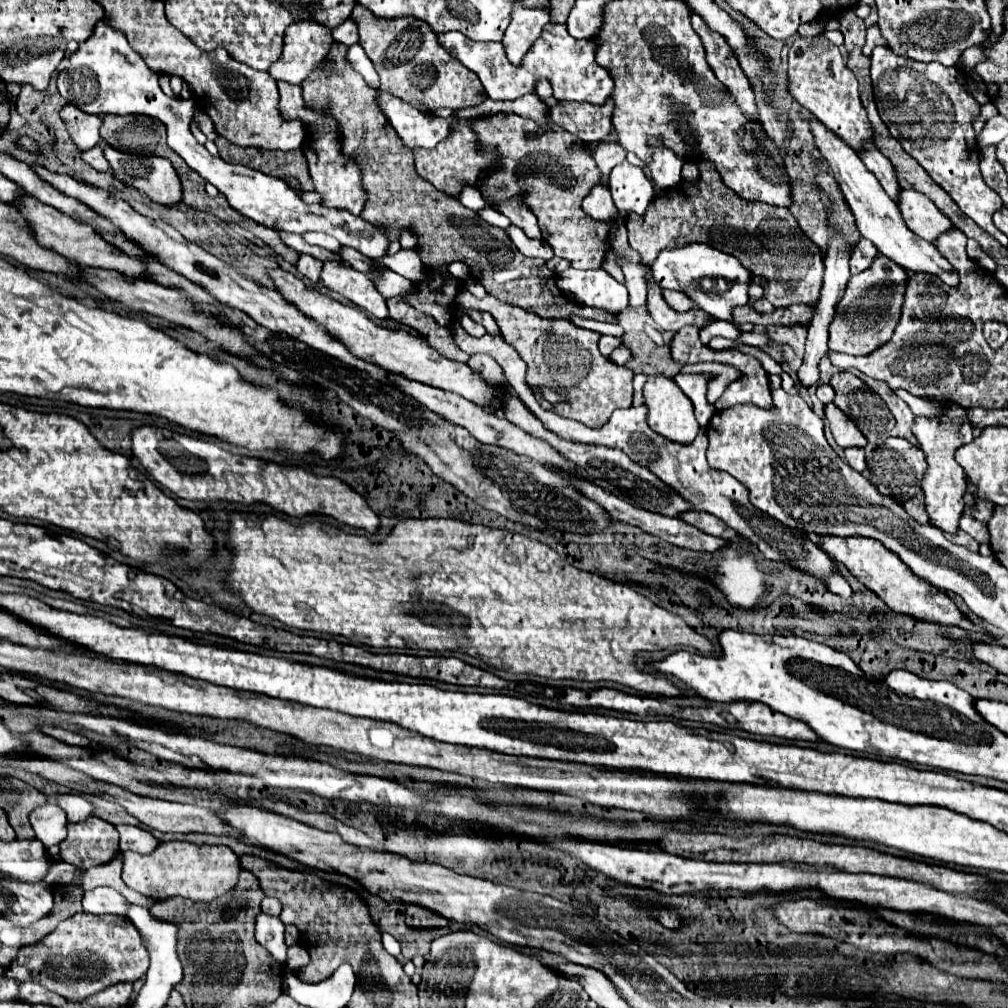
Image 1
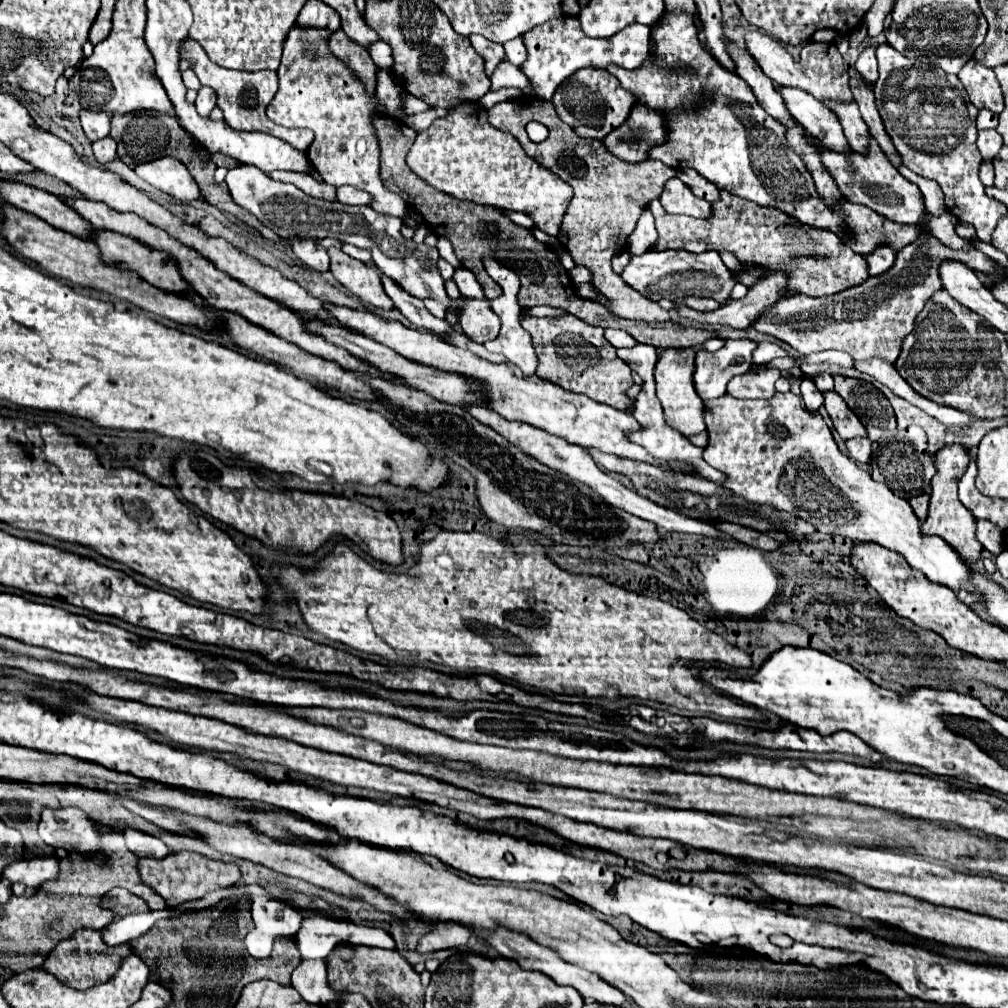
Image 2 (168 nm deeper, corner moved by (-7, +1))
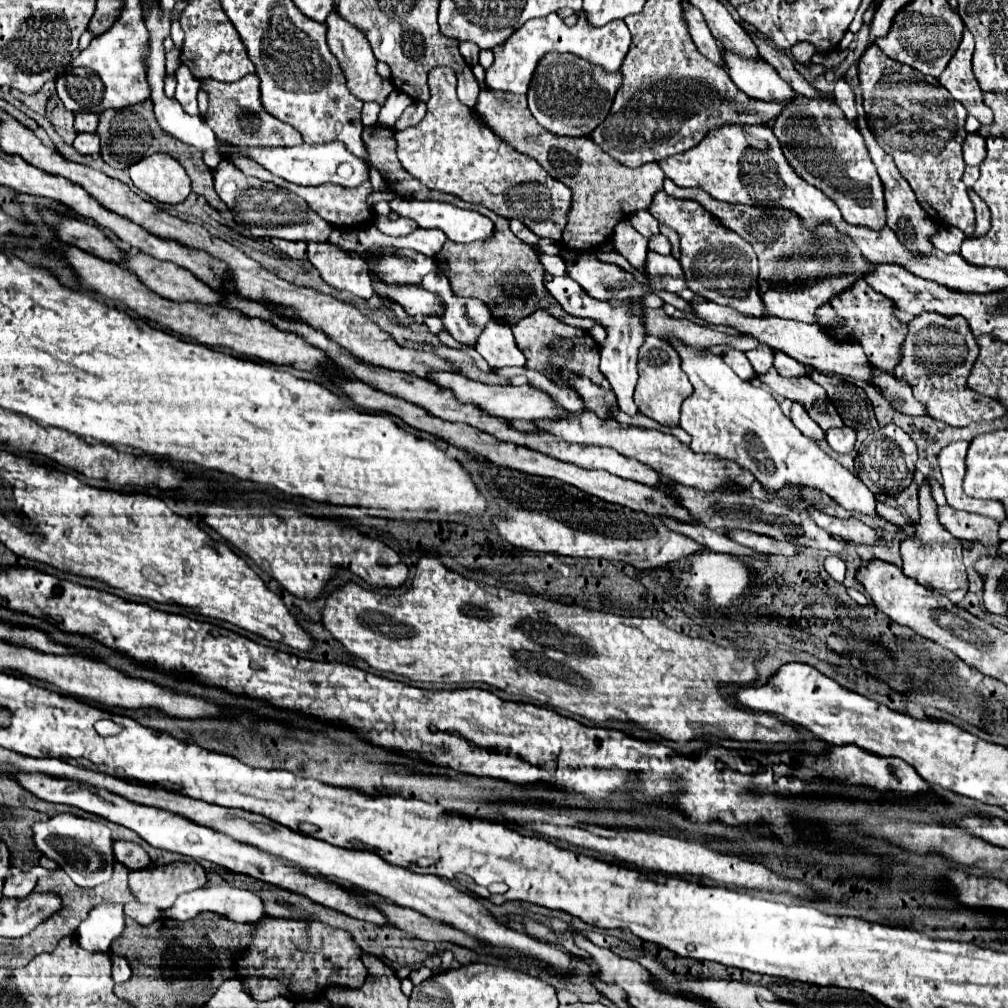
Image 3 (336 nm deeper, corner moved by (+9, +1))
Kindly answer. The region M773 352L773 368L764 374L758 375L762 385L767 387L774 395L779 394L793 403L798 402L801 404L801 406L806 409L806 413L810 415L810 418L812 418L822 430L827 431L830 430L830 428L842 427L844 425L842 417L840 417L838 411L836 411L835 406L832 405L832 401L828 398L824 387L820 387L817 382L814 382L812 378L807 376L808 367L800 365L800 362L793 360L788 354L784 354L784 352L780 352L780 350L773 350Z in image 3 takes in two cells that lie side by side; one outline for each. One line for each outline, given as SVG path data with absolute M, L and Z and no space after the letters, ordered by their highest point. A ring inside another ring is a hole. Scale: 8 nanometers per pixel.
M773 350L773 352L773 367L780 376L786 378L799 378L801 375L807 375L807 366L800 365L800 362L793 360L788 354L784 354L784 352L780 352L780 350Z
M773 367L768 372L758 375L758 378L762 385L774 395L779 394L793 403L801 404L822 430L827 431L844 425L842 417L832 405L824 387L820 387L807 375L801 375L799 378L786 378L780 376Z

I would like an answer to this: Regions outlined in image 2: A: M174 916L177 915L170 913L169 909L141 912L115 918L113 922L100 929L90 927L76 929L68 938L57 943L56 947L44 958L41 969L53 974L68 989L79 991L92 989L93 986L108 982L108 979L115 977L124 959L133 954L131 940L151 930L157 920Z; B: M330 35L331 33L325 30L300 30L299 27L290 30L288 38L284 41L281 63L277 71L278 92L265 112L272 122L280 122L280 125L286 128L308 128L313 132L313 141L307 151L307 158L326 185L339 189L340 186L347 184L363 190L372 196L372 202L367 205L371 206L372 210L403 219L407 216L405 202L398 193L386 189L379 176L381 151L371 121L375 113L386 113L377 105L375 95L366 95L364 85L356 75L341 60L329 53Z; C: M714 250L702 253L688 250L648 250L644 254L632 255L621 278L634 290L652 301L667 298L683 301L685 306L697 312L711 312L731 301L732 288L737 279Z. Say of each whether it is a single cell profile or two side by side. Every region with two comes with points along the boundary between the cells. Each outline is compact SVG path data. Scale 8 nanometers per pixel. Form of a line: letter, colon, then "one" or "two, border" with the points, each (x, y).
A: two, border (103, 928), (102, 937), (108, 944), (130, 943)
B: one
C: two, border (683, 300), (687, 295), (693, 294), (710, 297), (720, 305)

